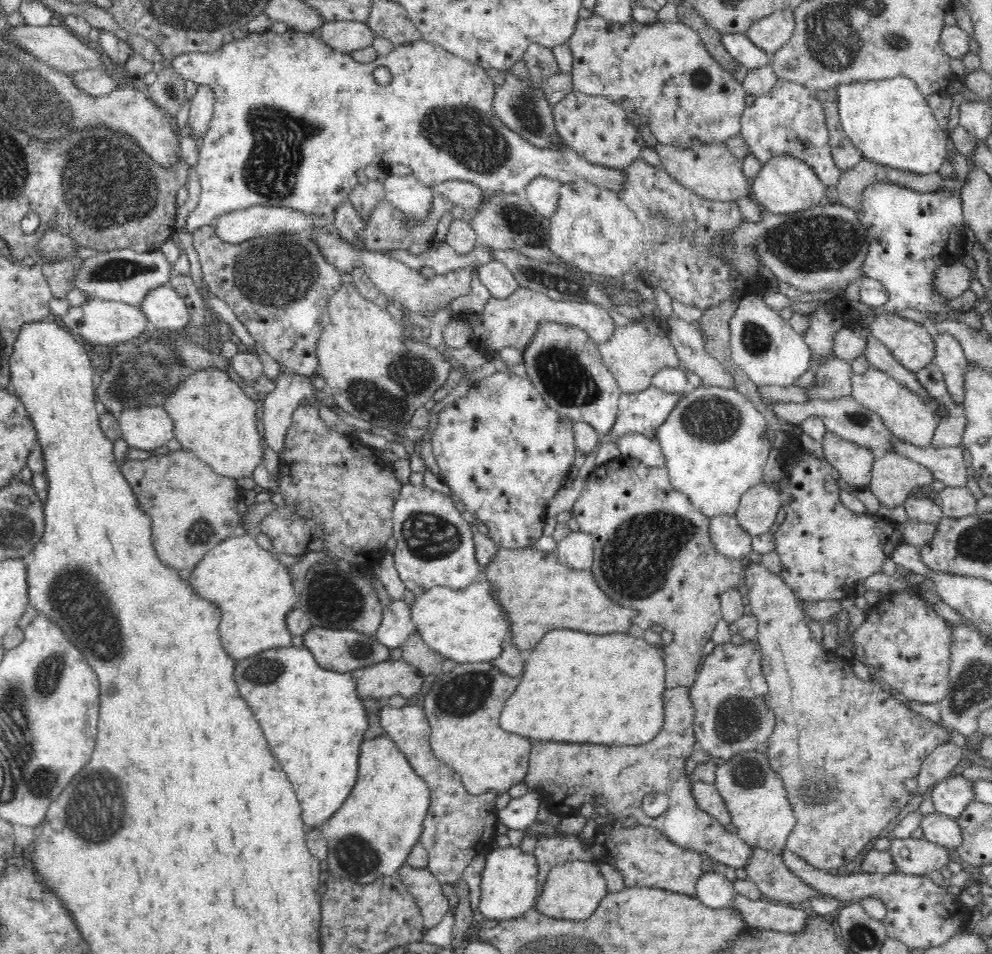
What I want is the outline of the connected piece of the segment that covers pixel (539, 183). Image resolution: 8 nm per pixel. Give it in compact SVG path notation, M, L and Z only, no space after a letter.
M537 177L524 188L523 194L538 214L550 218L557 207L560 186L562 184L553 179Z

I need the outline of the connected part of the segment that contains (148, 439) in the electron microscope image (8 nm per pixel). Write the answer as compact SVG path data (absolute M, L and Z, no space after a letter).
M162 406L124 410L117 416L121 438L138 450L160 452L175 437L173 420Z

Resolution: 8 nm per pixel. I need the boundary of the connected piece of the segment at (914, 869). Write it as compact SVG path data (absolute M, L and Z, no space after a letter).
M913 837L895 839L888 853L895 870L910 875L928 875L933 870L946 868L950 860L957 859L953 850L924 838Z

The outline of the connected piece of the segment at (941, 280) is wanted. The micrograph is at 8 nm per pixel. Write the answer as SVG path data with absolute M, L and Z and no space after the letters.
M961 262L940 265L933 272L935 292L948 299L956 298L970 289L971 279L971 270Z

